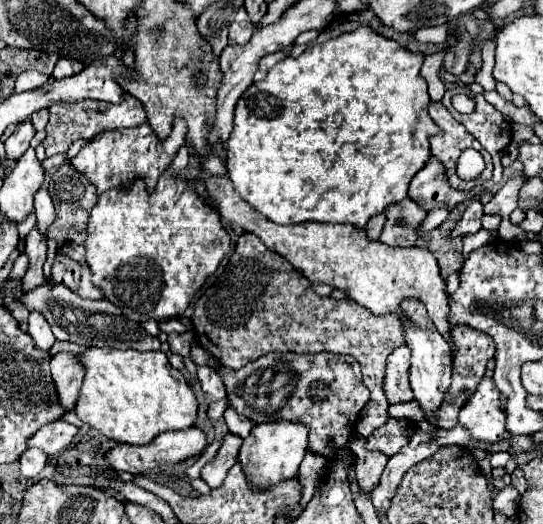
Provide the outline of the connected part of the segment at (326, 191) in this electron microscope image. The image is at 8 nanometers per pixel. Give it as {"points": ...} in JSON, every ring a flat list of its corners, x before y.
{"points":[[358,27,356,31,344,33,336,39,330,39,322,43,320,47,306,49,300,57,286,57,282,63,276,63,266,79,260,83,252,83,246,93,240,97,236,105,234,115,234,129,226,141,226,169,228,177,234,183,234,189,238,195,248,201,256,211,264,213,270,221,278,225,290,225,290,223,302,223,302,221,322,221,322,223,352,223,356,227,364,227,366,221,382,213,386,205,406,199,410,179,426,165,430,159,430,135,438,133,438,125,428,115,428,103,430,95,426,91,426,81,420,75,424,63,422,53,412,53,404,47,400,47,396,41,386,39,372,31,370,27]]}

